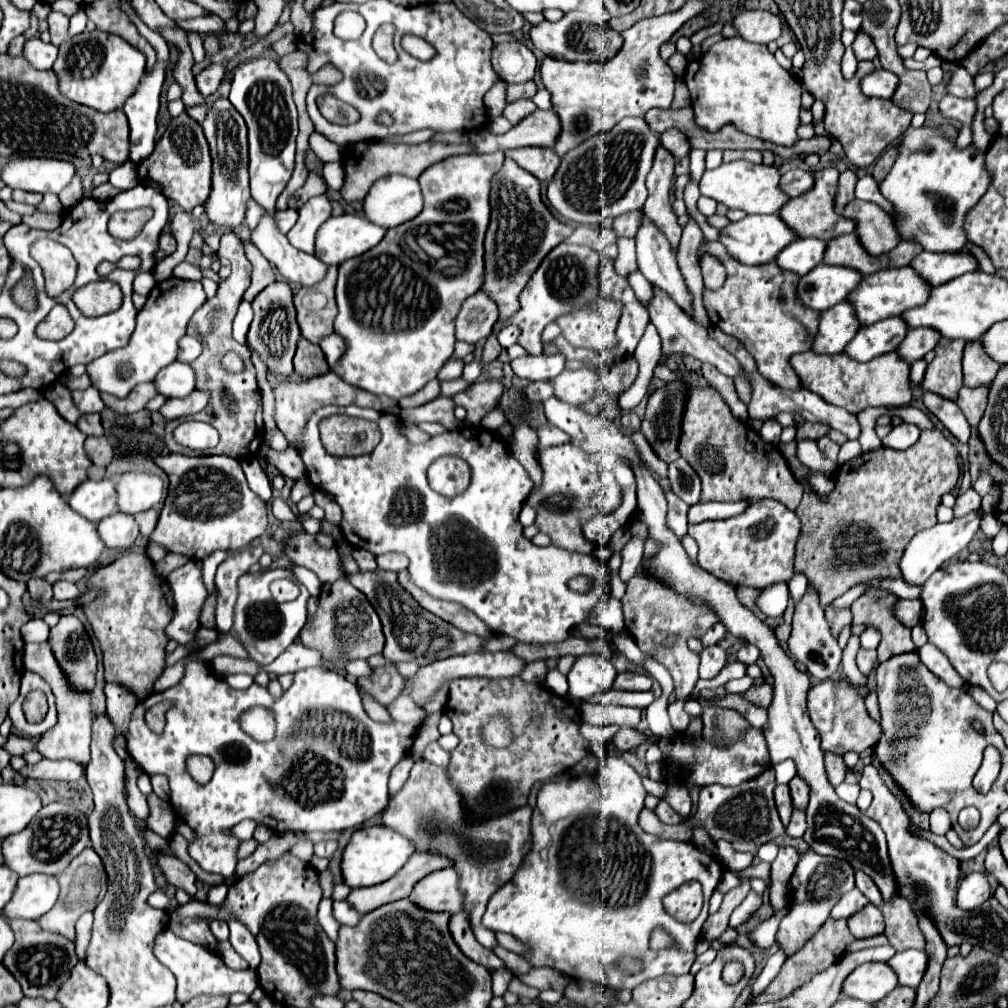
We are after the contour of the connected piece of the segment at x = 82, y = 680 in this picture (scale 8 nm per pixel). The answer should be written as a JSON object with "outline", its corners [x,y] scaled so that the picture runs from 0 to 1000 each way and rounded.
{"outline":[[[62,610],[58,620],[50,624],[48,638],[71,678],[91,686],[95,678],[95,648],[81,616],[75,610]]]}

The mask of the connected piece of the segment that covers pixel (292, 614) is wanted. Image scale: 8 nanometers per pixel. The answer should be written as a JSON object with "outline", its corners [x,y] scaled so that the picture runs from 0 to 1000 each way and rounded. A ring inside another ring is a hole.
{"outline":[[[268,563],[256,568],[244,568],[236,574],[236,596],[232,602],[232,622],[228,630],[236,634],[248,652],[258,660],[268,660],[280,646],[284,646],[304,618],[304,596],[308,592],[306,584],[294,574],[288,564],[282,563]],[[274,574],[290,574],[298,582],[298,590],[286,598],[274,598],[268,588],[268,578]]]}

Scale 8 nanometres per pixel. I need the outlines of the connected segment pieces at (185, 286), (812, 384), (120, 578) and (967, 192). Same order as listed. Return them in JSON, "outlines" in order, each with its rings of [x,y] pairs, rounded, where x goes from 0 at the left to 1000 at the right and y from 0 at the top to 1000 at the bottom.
{"outlines":[[[[169,275],[165,279],[155,281],[149,289],[145,303],[137,309],[135,326],[125,344],[119,344],[95,358],[87,360],[87,372],[91,382],[101,390],[109,390],[115,394],[125,394],[137,380],[153,378],[155,370],[173,360],[177,352],[177,338],[185,332],[185,324],[194,307],[198,307],[204,299],[204,291],[198,279],[185,279]]],[[[806,348],[790,350],[784,356],[790,366],[798,386],[812,390],[817,398],[837,404],[843,410],[853,410],[859,404],[897,404],[905,398],[905,378],[903,378],[903,362],[889,354],[889,348],[863,356],[861,360],[853,360],[839,350],[831,352],[812,352]]],[[[125,549],[113,559],[99,563],[89,574],[87,584],[103,584],[105,590],[101,594],[95,594],[89,600],[83,600],[83,608],[87,616],[91,618],[91,624],[99,636],[101,650],[103,650],[103,662],[105,662],[105,674],[113,678],[123,678],[133,684],[133,689],[137,693],[145,693],[151,689],[153,676],[163,666],[163,652],[165,652],[165,638],[169,636],[163,624],[173,612],[173,594],[171,586],[165,578],[165,574],[151,568],[151,557],[145,551],[139,549]]],[[[903,126],[897,132],[891,160],[873,182],[873,191],[893,211],[889,223],[895,237],[907,237],[919,249],[931,251],[956,247],[956,213],[968,203],[978,188],[980,172],[976,170],[976,152],[972,152],[966,144],[950,150],[946,142],[937,140],[935,134],[923,126]]]]}

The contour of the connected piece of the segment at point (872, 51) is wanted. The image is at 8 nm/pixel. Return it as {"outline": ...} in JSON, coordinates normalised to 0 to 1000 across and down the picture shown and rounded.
{"outline":[[[855,31],[849,33],[849,41],[845,43],[845,49],[847,49],[847,55],[851,57],[851,61],[855,61],[855,59],[863,59],[865,61],[869,57],[869,47],[867,47],[865,39]]]}

